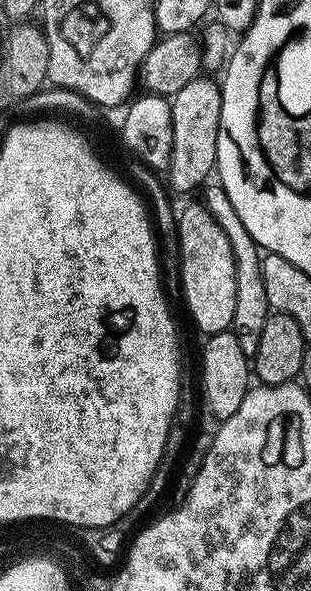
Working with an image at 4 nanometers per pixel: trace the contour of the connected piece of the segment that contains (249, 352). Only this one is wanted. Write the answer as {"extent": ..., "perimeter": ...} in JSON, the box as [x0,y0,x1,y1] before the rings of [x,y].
{"extent":[204,184,272,359],"perimeter":[[[213,184],[205,186],[207,189],[204,204],[206,210],[216,219],[216,223],[220,223],[224,235],[228,235],[228,243],[232,247],[232,255],[236,263],[236,315],[232,315],[232,331],[236,335],[236,343],[240,343],[240,351],[244,351],[244,355],[248,359],[253,359],[257,354],[264,323],[272,312],[268,303],[268,295],[264,292],[263,254],[260,252],[258,244],[252,239],[252,235],[248,235],[248,227],[244,227],[244,223],[240,223],[240,215],[236,215],[236,207],[232,207],[221,184]]]}

